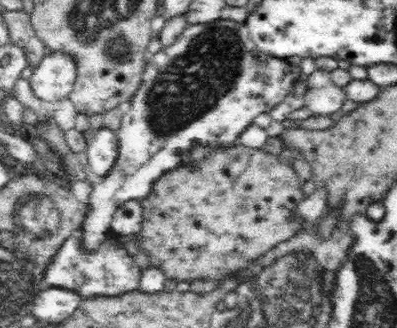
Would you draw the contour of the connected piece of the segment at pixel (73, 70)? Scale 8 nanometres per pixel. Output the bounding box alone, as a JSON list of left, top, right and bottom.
[30,48,80,101]

